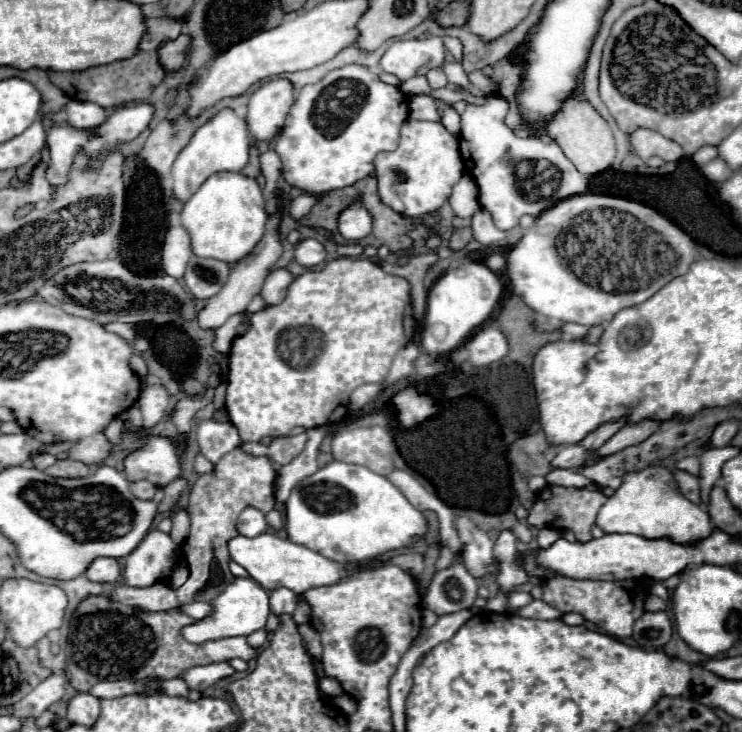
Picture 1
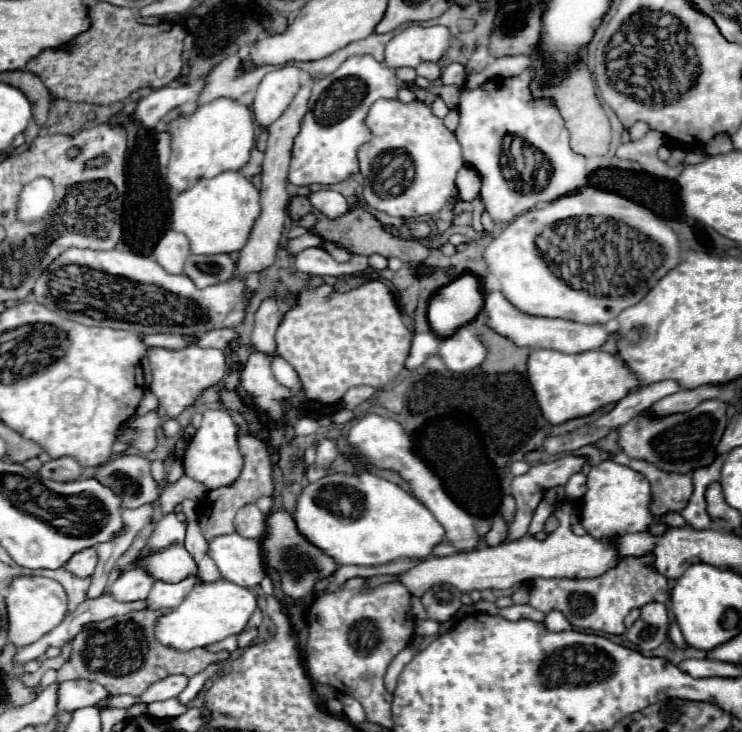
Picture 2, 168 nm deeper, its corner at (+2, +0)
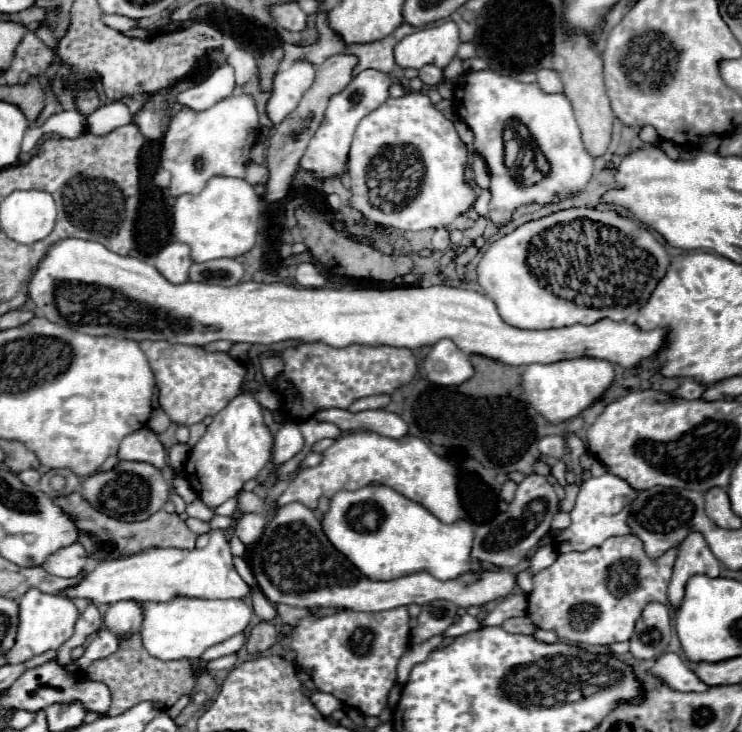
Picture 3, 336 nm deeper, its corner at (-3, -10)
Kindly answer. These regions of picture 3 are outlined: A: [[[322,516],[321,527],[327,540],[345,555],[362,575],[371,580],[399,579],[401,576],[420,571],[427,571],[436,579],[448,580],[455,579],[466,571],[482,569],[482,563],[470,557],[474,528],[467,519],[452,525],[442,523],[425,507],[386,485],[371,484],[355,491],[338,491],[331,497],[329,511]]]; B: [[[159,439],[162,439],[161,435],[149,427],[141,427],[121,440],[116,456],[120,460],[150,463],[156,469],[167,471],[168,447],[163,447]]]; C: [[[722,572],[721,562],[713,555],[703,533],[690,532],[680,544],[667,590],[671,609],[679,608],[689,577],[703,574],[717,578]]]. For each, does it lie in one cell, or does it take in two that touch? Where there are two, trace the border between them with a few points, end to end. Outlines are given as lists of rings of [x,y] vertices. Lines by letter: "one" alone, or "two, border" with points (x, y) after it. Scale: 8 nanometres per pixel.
A: one
B: one
C: one

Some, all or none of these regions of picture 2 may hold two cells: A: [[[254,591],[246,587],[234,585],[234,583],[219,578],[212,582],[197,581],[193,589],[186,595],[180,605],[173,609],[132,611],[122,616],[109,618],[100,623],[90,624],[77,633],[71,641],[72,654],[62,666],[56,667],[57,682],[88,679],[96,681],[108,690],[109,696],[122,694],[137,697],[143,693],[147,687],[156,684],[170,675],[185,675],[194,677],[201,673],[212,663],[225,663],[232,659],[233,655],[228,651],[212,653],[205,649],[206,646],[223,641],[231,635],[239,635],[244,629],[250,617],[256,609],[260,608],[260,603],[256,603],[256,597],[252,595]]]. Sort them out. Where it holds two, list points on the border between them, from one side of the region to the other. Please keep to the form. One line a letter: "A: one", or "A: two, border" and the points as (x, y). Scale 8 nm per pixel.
A: two, border (166, 611), (154, 624), (154, 637), (161, 644), (182, 651), (197, 647), (204, 648)

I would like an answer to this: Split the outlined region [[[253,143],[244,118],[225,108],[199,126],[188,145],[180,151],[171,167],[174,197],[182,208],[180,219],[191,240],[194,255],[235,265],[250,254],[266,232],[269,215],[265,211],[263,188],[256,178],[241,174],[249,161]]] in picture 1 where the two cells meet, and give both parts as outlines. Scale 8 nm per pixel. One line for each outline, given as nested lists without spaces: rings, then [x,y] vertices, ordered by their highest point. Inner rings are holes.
[[[222,108],[205,125],[199,126],[171,167],[169,179],[174,179],[174,197],[178,199],[178,204],[186,203],[200,189],[203,182],[215,173],[224,171],[241,173],[248,164],[252,143],[246,121],[237,116],[233,109]]]
[[[228,171],[207,178],[200,189],[179,208],[182,208],[182,213],[177,221],[190,236],[193,254],[202,258],[219,259],[230,265],[238,263],[258,245],[266,232],[269,218],[265,211],[263,188],[256,178]]]

